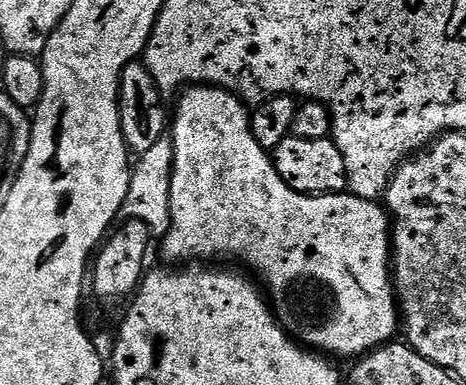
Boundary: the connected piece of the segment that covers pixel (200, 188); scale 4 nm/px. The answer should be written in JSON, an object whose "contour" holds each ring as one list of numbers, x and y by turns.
{"contour":[[191,84,181,91,180,97,182,99,178,102,178,111,175,114,173,111,172,114,174,171,170,173,170,230,160,242,163,256,171,258,174,261,171,263,174,264,190,264,195,260,202,260,198,258,239,258,240,261,247,262,254,269,253,277,268,291,269,301,282,329,295,342,319,355,329,356,334,360,339,360,338,358,357,360,369,354,371,350,387,345,400,330,400,315,392,285,392,222,387,211,377,201,357,198,349,192,301,194,288,188,288,184,280,180,271,155,264,148,260,148,260,144,256,144,256,136,252,136,250,127,250,114,237,94,232,94,221,86]]}

